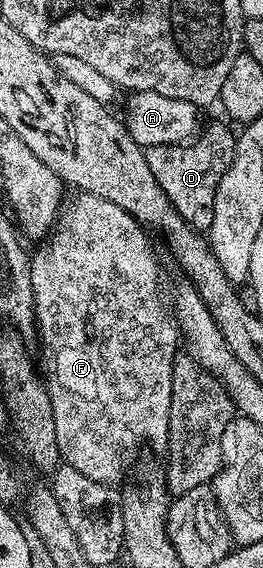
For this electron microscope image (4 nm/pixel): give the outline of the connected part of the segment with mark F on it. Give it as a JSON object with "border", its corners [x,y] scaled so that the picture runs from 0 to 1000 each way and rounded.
{"border":[[[304,338],[240,361],[236,371],[190,410],[148,431],[152,437],[118,452],[122,502],[129,504],[129,532],[137,533],[133,583],[152,583],[152,599],[167,604],[167,627],[183,632],[198,720],[205,722],[205,761],[221,764],[221,792],[228,808],[247,817],[281,820],[281,827],[327,835],[327,842],[357,842],[357,849],[388,849],[430,856],[487,831],[487,822],[517,810],[517,794],[544,782],[582,782],[608,792],[639,785],[639,745],[646,743],[646,687],[662,637],[688,611],[692,593],[669,569],[669,551],[646,533],[646,521],[624,516],[624,486],[608,481],[608,458],[563,424],[567,410],[548,396],[529,394],[464,363],[433,363],[433,356],[403,356],[403,349],[373,349],[338,338]]]}

